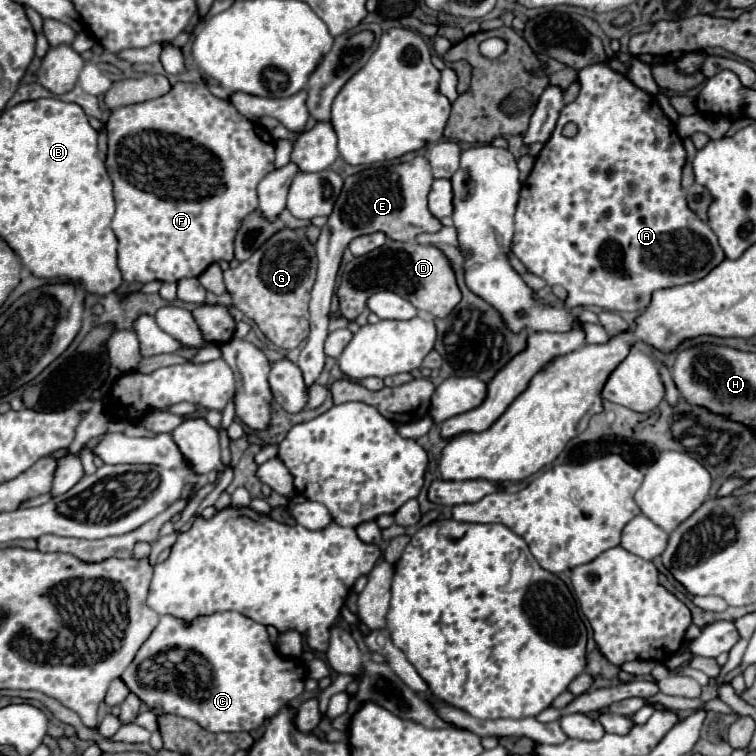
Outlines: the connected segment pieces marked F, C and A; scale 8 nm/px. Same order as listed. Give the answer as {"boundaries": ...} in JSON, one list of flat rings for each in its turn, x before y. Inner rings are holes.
{"boundaries":[[[177,82,171,86,171,90,165,96,159,96,155,100,131,104,131,106,121,106,111,112,107,120,107,138,109,138,109,154,107,154,107,172,113,180,113,196,115,196,115,216,111,222,111,228,119,240,119,270,123,274,123,280,127,282,179,282,181,278,191,278,199,276,209,264,233,260,233,242,235,242,235,232,239,230,239,224,243,218,251,212,257,210,257,184,273,172,273,162,275,162,275,140,269,134,269,130,257,122,247,120,243,114,235,112,235,106,229,102,223,102,215,98,205,84,187,84,187,82]],[[219,612,213,616,199,616,197,620,193,620,189,626,173,616,161,616,157,628,151,632,151,636,145,640,145,644,139,648,139,654,133,658,133,662,127,666,127,670,123,672,123,682,127,684,127,688,139,696,139,700,143,704,147,704,151,710,159,710,165,714,177,714,189,720,195,720,201,728,209,730,209,732,251,732,257,730,259,726,263,726,263,720,273,718,289,700,297,698,299,694,303,694,303,678,305,678,305,670,299,662,295,660,283,660,271,646,269,642,269,634,265,630,263,624,253,622,251,618,245,618,239,612]],[[593,64,577,74,581,92,573,104,567,104,559,116,559,122,551,134,551,138,545,142,543,150,539,152,535,166,529,174,529,178,523,182,517,214,515,214,515,238,513,238,513,254,525,265,527,270,536,275,536,271,543,271,543,278,549,286,561,283,565,290,569,292,569,298,565,300,565,306,575,310,575,306,597,306,601,310,611,310,611,312,643,312,647,304,651,302,651,294,661,288,671,288,671,286,681,286,689,284,695,280,701,280,707,276,715,266,719,266,725,260,725,252,721,250,717,236,709,228,709,224,701,222,687,206,683,190,681,190,681,170,685,166,687,154,683,148,683,142,673,126,673,122,663,114,659,102,655,96,643,92,637,88,627,76,613,72,605,64],[567,122,575,122,579,126,579,132,575,138,565,138,561,134,563,126]]]}

